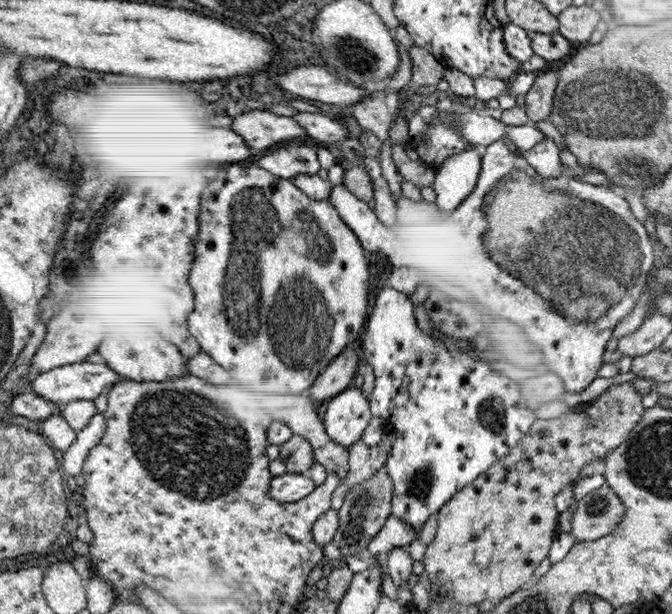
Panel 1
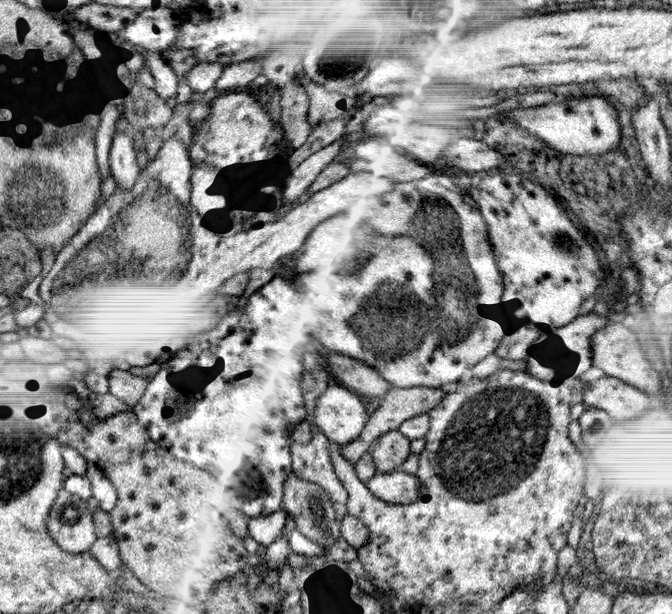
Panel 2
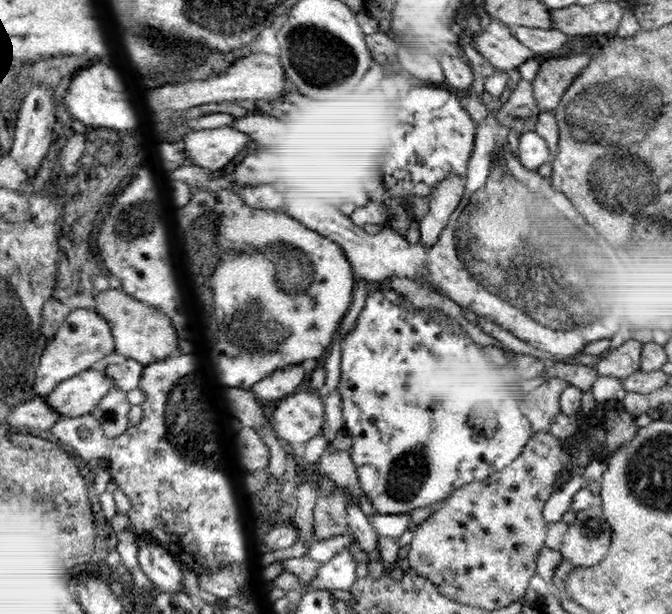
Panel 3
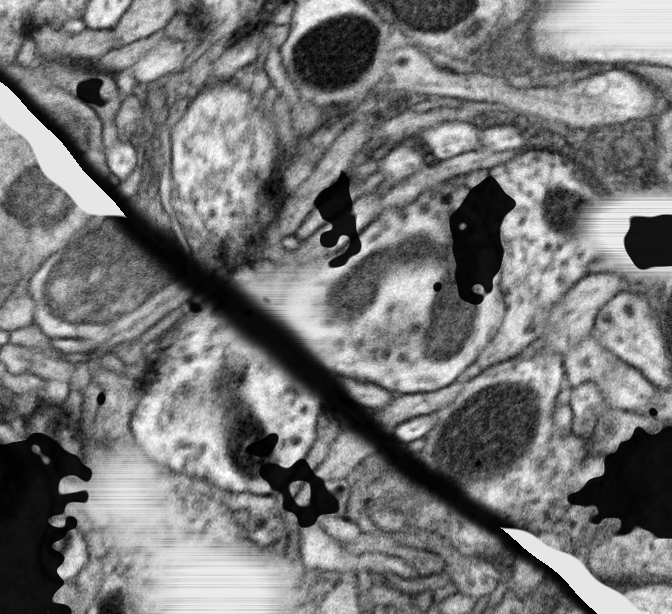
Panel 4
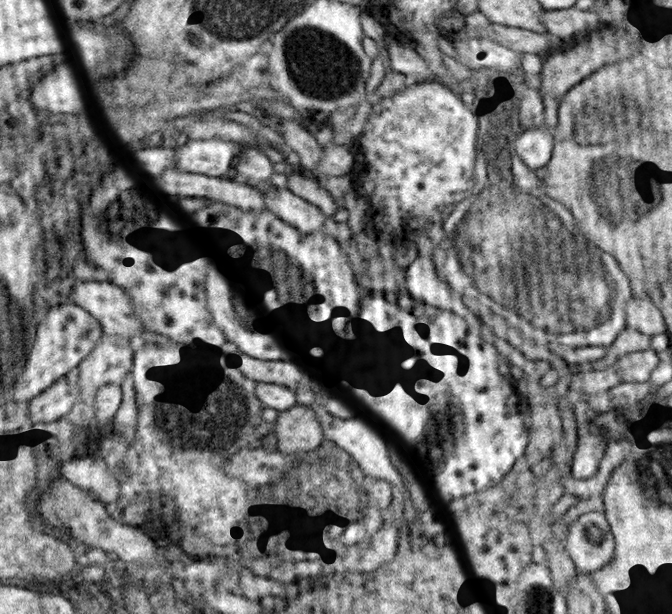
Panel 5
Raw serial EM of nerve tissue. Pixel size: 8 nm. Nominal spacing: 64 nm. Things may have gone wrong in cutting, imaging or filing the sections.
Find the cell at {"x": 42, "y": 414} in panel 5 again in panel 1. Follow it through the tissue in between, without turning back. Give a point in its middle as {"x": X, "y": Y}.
{"x": 76, "y": 383}

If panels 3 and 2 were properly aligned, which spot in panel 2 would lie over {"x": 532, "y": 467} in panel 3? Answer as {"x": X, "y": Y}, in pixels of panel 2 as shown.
{"x": 131, "y": 449}

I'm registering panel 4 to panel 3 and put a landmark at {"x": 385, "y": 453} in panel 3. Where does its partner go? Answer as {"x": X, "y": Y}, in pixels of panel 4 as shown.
{"x": 281, "y": 427}

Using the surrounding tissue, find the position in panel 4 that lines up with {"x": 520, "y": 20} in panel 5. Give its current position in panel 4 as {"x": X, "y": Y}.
{"x": 138, "y": 32}

